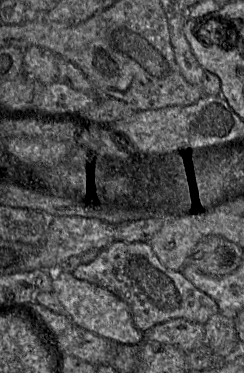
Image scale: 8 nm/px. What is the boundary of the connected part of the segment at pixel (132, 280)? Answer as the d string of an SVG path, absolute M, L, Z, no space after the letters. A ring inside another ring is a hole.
M113 241L90 263L81 263L72 272L80 280L106 288L127 303L134 325L142 332L156 324L182 318L204 325L219 308L209 295L197 289L181 271L165 267L148 242Z

